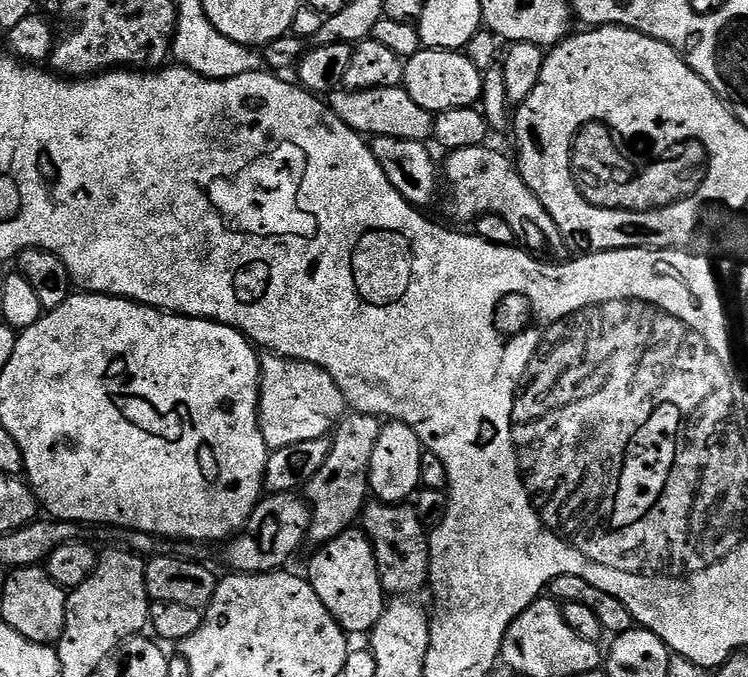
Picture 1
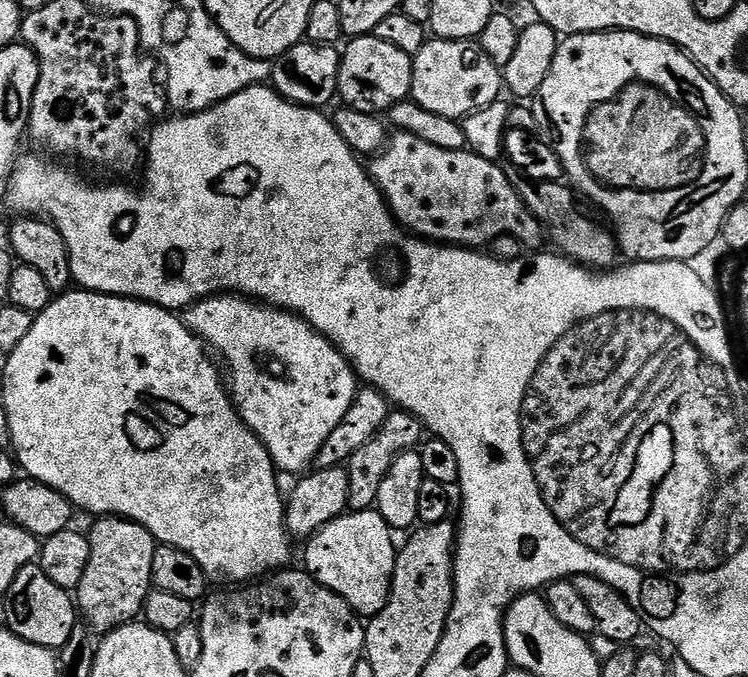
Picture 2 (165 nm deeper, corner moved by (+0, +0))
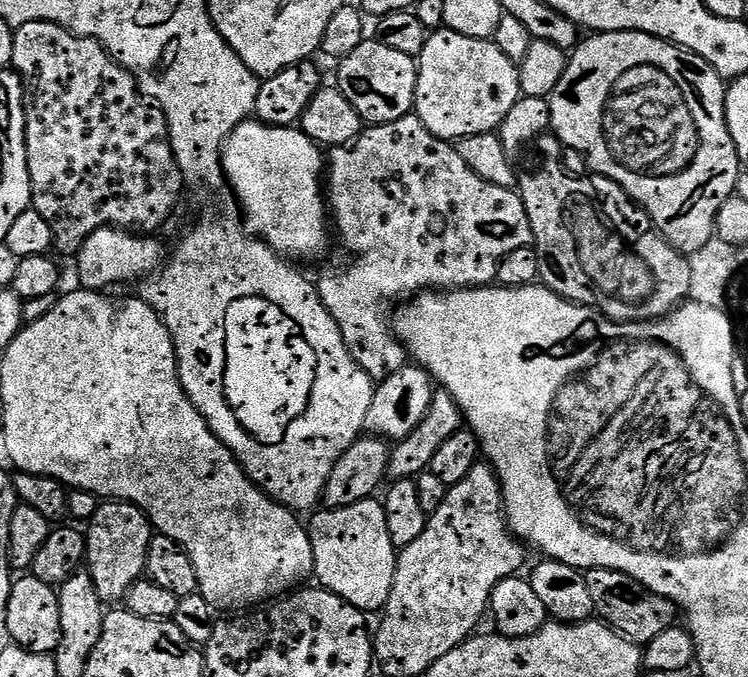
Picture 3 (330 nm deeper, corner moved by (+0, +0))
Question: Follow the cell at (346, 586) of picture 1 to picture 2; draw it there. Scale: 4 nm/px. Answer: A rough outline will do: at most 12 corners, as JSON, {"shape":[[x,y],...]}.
{"shape":[[375,510],[307,541],[308,575],[361,618],[392,589],[397,545]]}

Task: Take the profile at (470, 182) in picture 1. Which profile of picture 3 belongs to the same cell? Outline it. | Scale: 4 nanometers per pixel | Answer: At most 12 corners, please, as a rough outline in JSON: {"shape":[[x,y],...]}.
{"shape":[[415,114],[326,160],[348,272],[320,300],[373,380],[392,300],[533,247],[519,191]]}

